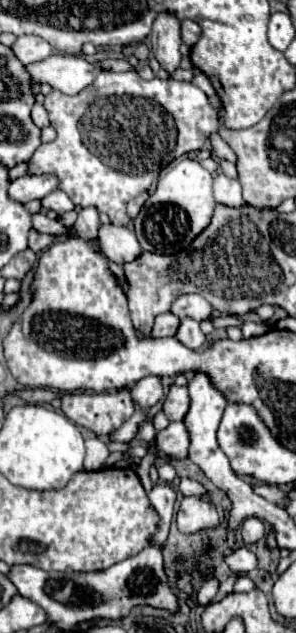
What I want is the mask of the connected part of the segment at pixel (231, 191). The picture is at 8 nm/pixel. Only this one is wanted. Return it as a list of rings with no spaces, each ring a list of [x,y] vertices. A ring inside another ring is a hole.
[[[225,175],[215,177],[213,195],[215,195],[217,203],[227,205],[227,207],[243,207],[245,205],[245,201],[241,197],[241,185],[239,185],[239,181],[237,179],[229,179]]]

